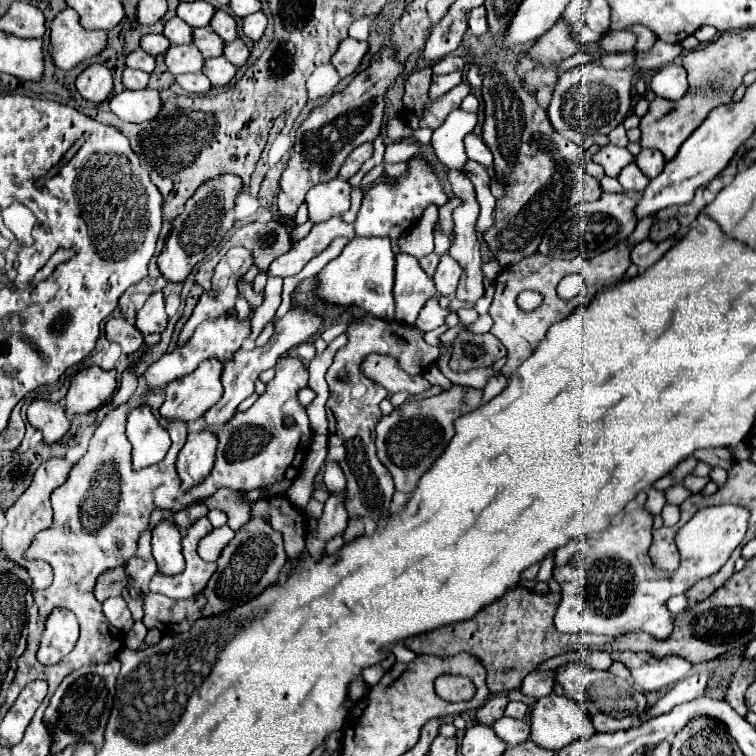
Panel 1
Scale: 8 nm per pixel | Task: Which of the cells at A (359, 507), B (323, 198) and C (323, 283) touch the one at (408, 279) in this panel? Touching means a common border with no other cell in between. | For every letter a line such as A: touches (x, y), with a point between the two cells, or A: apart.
A: touches (403, 323)
B: apart
C: touches (392, 287)

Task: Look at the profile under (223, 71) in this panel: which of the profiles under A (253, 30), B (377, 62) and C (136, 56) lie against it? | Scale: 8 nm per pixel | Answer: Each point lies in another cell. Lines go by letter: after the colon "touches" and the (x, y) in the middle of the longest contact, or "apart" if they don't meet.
A: apart
B: apart
C: apart

